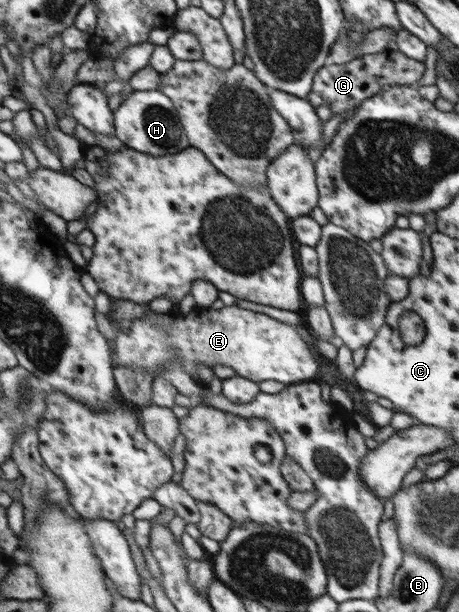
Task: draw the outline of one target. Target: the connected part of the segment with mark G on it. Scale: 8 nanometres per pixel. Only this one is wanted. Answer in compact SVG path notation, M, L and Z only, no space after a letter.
M388 48L380 53L370 53L354 59L345 65L330 65L323 67L313 79L312 91L309 92L307 100L317 108L319 105L327 105L331 107L333 114L344 113L353 107L359 107L366 99L377 95L383 87L394 86L398 84L400 87L413 85L416 86L418 81L423 77L426 70L424 62L415 61L406 57L406 54L400 51L391 51Z

